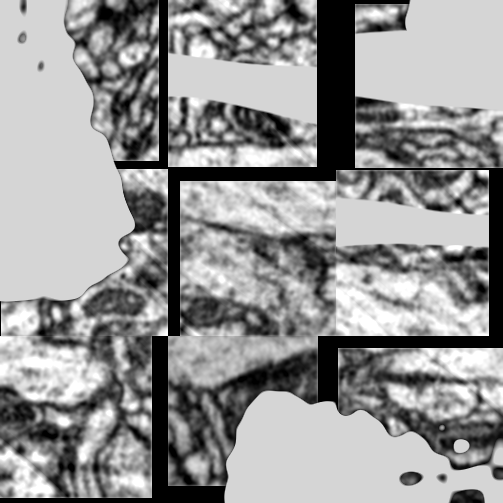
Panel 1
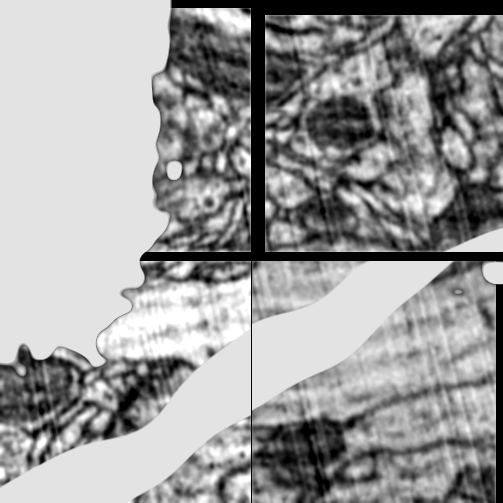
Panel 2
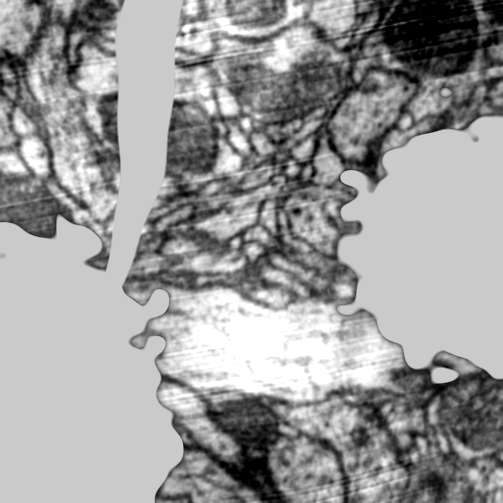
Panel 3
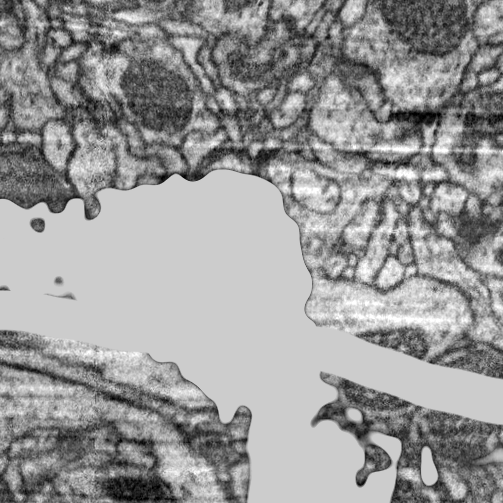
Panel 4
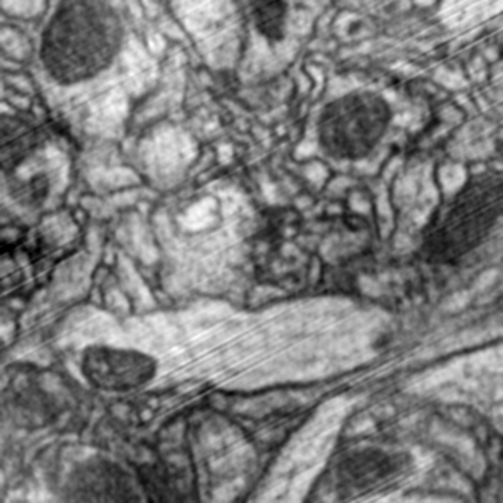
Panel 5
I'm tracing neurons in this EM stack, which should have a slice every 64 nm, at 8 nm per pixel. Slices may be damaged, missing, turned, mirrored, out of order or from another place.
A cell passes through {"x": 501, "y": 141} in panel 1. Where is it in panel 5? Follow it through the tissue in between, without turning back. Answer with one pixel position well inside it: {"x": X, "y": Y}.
{"x": 133, "y": 233}

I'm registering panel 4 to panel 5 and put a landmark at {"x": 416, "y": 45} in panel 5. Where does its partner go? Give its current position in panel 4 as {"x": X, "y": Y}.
{"x": 95, "y": 6}

